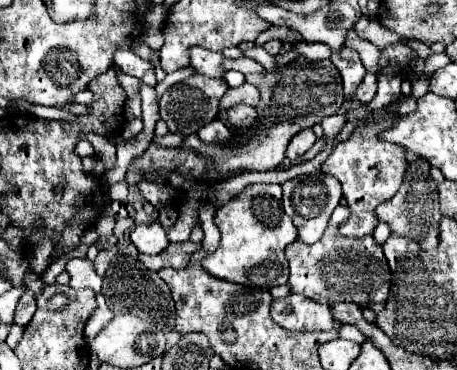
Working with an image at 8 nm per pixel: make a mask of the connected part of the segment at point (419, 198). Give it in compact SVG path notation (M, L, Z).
M426 160L410 162L406 172L406 180L398 188L396 196L382 202L376 208L378 220L386 222L396 236L406 236L422 246L422 250L432 250L438 246L438 226L440 226L440 210L438 210L438 190L436 182L430 178L430 164Z

